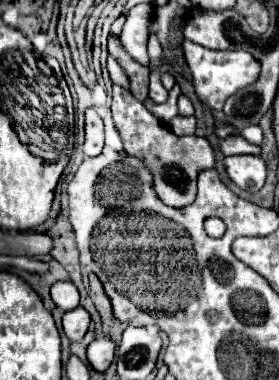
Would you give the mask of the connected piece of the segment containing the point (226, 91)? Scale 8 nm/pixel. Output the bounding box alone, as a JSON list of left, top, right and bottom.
[184,40,260,111]

